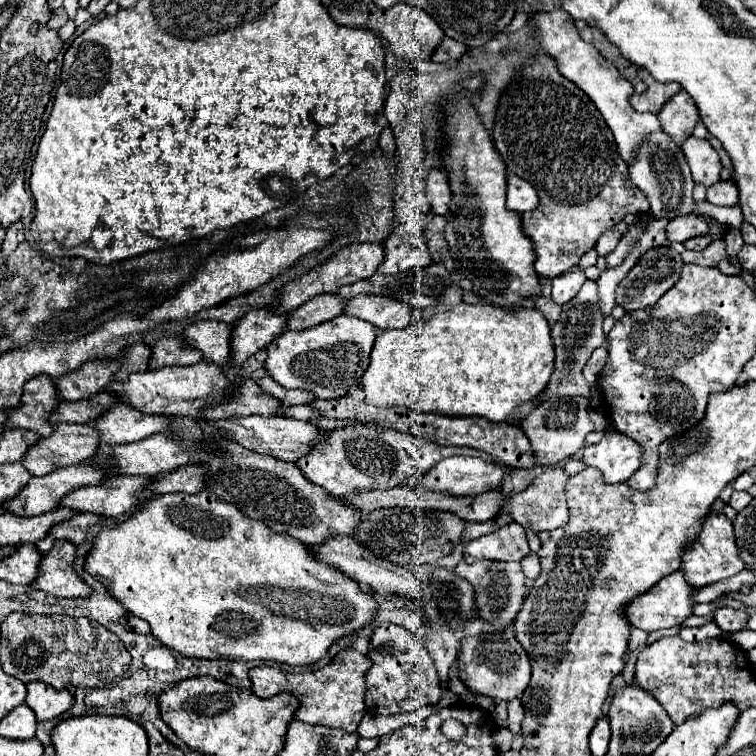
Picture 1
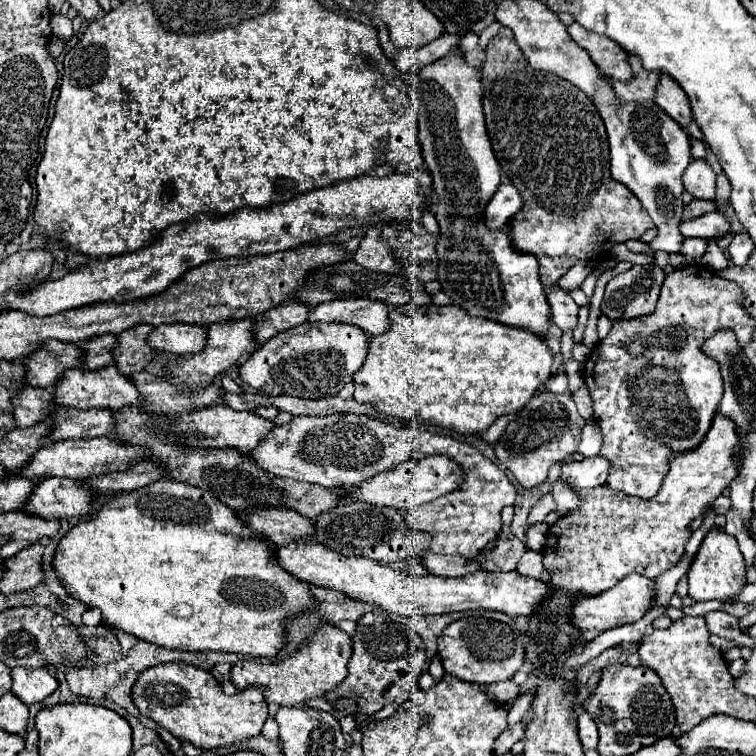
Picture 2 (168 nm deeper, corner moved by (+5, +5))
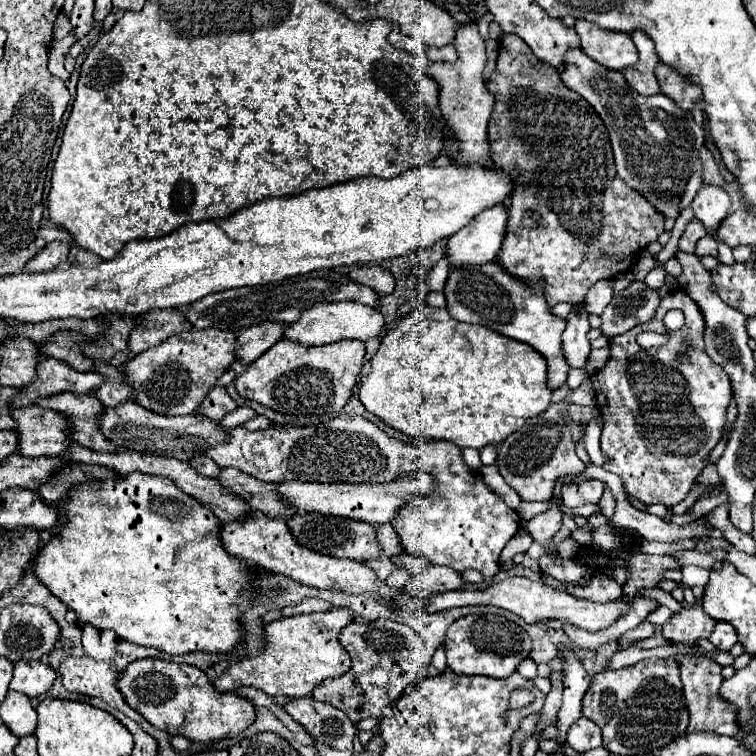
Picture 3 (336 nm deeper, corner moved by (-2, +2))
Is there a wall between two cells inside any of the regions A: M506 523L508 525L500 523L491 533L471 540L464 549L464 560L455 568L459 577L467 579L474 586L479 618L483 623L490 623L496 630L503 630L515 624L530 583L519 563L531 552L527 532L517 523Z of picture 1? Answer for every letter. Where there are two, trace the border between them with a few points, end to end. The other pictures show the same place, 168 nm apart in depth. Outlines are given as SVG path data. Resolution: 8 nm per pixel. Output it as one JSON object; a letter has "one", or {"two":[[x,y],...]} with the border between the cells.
{"A":{"two":[[464,560],[471,563],[481,558],[490,558],[518,562]]}}

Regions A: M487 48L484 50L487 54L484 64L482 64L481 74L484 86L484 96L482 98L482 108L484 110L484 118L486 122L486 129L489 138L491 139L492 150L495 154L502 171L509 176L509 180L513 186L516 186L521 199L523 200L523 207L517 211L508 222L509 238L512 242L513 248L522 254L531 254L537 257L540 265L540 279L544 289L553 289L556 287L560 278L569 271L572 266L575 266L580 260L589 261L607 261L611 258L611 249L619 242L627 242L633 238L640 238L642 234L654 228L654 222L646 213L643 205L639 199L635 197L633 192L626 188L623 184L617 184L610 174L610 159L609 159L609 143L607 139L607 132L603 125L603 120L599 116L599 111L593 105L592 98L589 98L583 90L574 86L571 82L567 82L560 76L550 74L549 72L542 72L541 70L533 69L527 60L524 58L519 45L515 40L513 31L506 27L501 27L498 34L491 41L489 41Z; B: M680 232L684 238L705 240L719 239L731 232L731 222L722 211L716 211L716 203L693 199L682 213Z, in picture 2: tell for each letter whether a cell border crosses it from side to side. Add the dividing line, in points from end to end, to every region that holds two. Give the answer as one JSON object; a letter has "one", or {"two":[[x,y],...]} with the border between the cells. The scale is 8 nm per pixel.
{"A":"one","B":{"two":[[715,211],[699,215],[683,220]]}}

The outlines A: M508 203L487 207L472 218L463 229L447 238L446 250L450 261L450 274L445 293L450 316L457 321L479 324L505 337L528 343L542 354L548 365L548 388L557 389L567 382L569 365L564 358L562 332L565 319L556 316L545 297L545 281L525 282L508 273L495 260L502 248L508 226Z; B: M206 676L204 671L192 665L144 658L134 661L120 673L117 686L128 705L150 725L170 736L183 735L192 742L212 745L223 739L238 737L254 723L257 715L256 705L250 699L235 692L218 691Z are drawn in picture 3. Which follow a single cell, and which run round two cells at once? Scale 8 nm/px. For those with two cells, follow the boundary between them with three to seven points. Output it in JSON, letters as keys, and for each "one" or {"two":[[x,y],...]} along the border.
{"A":{"two":[[494,260],[476,265],[452,266],[450,268]]},"B":"one"}

